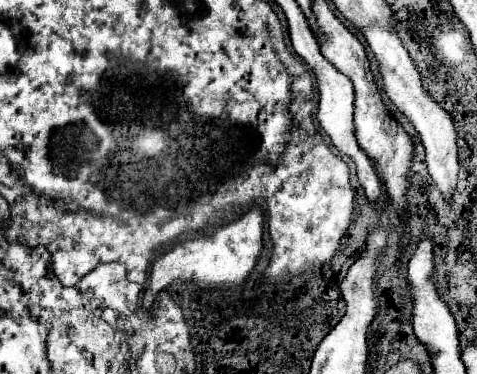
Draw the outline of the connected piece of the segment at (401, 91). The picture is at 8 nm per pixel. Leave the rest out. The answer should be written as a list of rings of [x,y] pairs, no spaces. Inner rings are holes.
[[[380,23],[368,25],[368,27],[358,27],[358,31],[364,35],[368,47],[372,49],[378,65],[380,65],[380,75],[384,79],[384,91],[390,97],[390,101],[410,119],[414,129],[420,133],[422,145],[426,149],[426,163],[428,163],[428,173],[436,187],[442,191],[446,201],[452,199],[452,193],[456,189],[456,175],[458,175],[458,147],[456,141],[448,141],[448,133],[452,133],[454,123],[450,115],[428,97],[428,93],[422,89],[422,83],[418,81],[418,69],[412,63],[408,51],[402,47],[400,39],[382,27]]]

